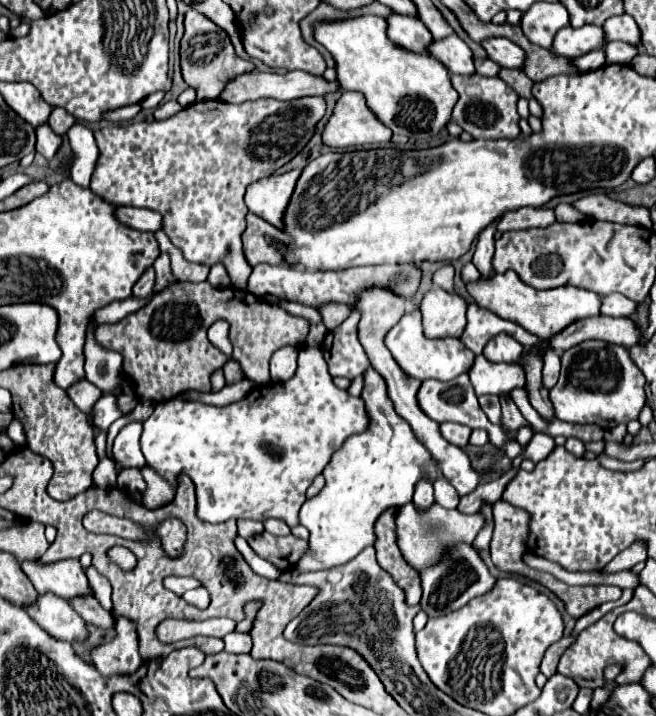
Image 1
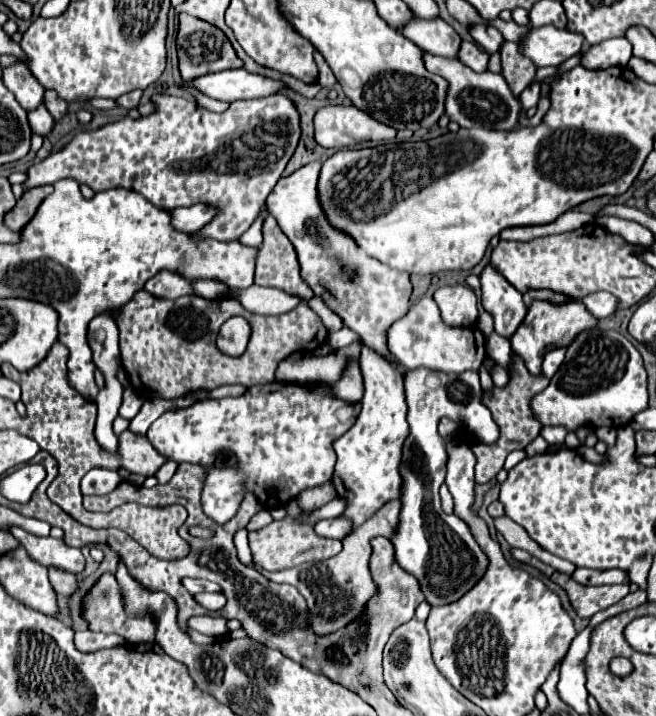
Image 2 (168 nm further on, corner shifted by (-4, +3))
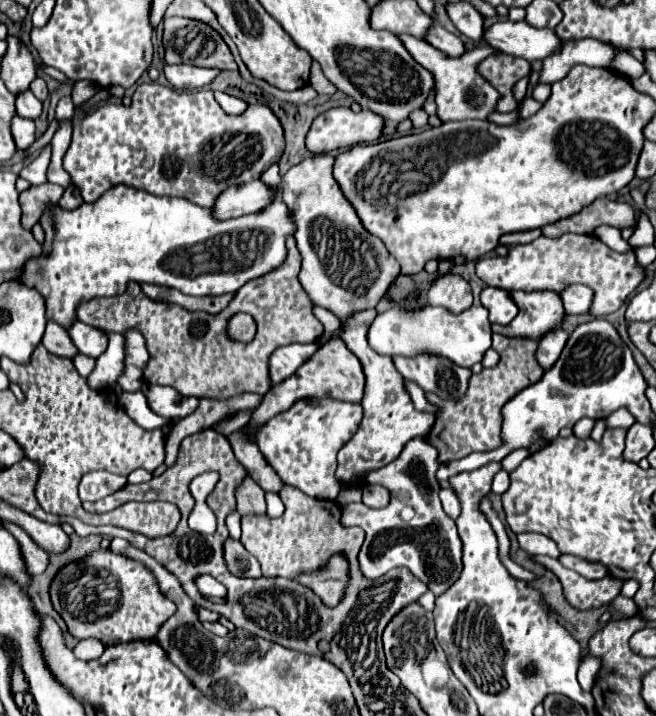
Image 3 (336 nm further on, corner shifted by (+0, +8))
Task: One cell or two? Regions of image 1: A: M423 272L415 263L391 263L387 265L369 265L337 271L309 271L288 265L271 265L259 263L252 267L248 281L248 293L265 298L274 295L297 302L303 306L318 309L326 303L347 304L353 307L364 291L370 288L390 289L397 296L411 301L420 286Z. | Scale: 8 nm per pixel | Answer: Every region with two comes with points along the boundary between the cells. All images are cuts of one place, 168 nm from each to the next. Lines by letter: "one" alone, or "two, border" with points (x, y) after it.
A: one

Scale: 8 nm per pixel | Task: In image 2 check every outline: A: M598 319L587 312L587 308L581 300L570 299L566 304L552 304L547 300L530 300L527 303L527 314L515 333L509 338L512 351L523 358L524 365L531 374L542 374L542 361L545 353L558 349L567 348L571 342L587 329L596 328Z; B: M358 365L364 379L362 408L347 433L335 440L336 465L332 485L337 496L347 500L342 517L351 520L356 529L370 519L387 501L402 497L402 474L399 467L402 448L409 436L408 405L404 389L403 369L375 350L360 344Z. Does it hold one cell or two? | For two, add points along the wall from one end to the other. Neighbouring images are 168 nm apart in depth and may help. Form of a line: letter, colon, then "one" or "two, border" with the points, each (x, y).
A: one
B: one

